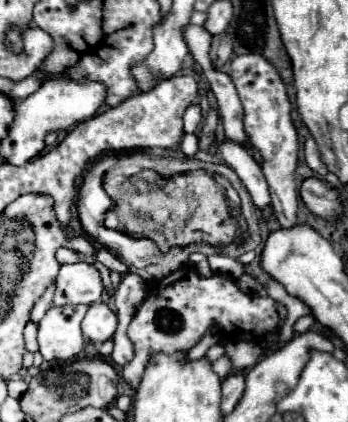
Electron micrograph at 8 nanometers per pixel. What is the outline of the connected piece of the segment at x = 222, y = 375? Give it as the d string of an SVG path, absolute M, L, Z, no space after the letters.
M225 355L213 363L213 373L215 373L215 375L221 379L221 381L225 381L225 379L231 375L229 359L225 359Z

